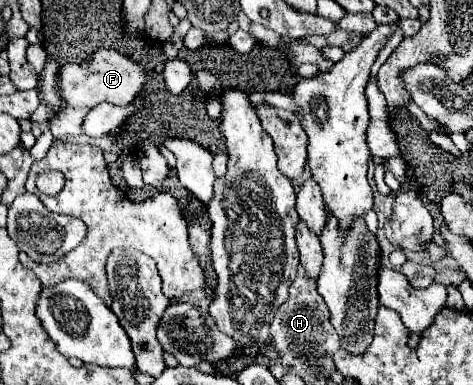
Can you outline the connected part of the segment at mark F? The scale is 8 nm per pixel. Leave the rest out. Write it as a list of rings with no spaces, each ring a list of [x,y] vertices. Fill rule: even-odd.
[[[100,48],[90,58],[86,58],[82,64],[64,64],[60,68],[58,76],[58,88],[60,96],[64,98],[64,104],[68,108],[94,108],[102,102],[110,102],[116,106],[130,104],[146,84],[146,70],[142,64],[130,60],[128,56],[122,56],[114,50]]]

